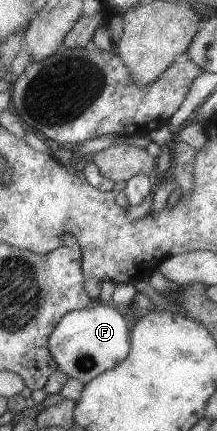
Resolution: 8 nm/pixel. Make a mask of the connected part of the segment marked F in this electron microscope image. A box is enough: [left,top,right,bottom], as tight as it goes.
[49,303,132,385]

